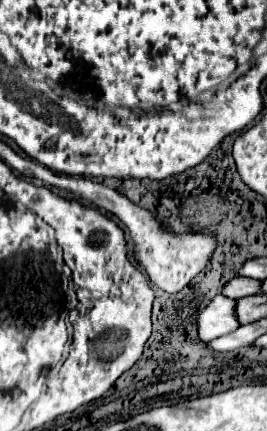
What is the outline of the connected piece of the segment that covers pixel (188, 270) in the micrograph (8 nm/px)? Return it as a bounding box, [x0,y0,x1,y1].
[30,160,214,292]

